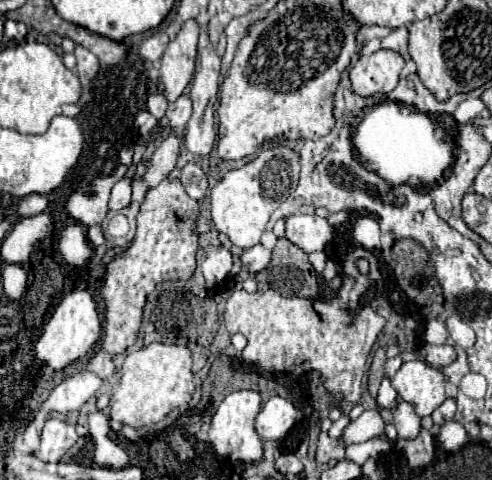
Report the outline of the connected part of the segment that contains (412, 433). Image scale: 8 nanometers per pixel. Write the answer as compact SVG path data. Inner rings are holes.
M400 401L394 409L394 427L400 439L414 439L420 433L420 417L416 415L414 407L406 401Z

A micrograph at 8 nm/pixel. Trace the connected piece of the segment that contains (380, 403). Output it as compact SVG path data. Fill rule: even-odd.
M384 377L382 385L378 389L378 395L376 395L376 407L378 407L378 411L382 411L382 409L390 407L390 403L394 403L394 401L396 401L396 389L390 385L390 379Z

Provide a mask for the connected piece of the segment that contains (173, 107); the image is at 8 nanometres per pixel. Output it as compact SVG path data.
M182 95L178 97L174 103L168 105L166 109L166 117L168 117L168 127L172 131L182 131L184 125L188 123L190 119L190 113L192 113L192 101L188 95Z

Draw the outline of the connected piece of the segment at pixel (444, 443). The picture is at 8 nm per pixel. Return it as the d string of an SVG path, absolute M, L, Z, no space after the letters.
M446 421L442 425L436 441L438 441L438 445L444 451L450 451L452 453L452 451L460 451L466 445L468 433L466 433L466 429L464 429L462 423L458 423L458 421Z

